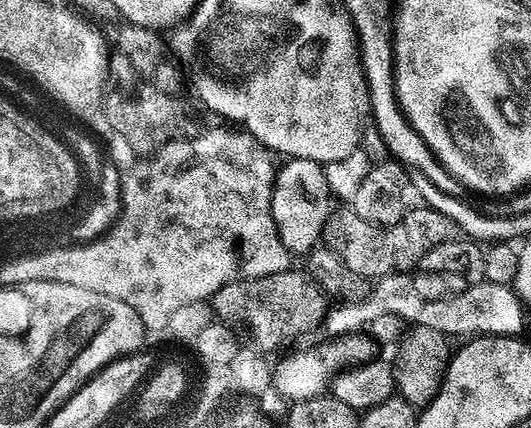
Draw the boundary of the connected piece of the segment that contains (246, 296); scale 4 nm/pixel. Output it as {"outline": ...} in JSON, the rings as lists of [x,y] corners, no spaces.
{"outline":[[[295,271],[278,272],[275,276],[266,276],[260,280],[235,280],[213,297],[213,307],[220,317],[228,316],[223,318],[232,325],[240,324],[251,335],[252,342],[256,344],[253,345],[260,353],[272,354],[278,348],[287,348],[297,343],[302,336],[309,335],[314,328],[318,329],[327,319],[329,311],[329,297],[322,286],[311,279],[306,271]]]}

